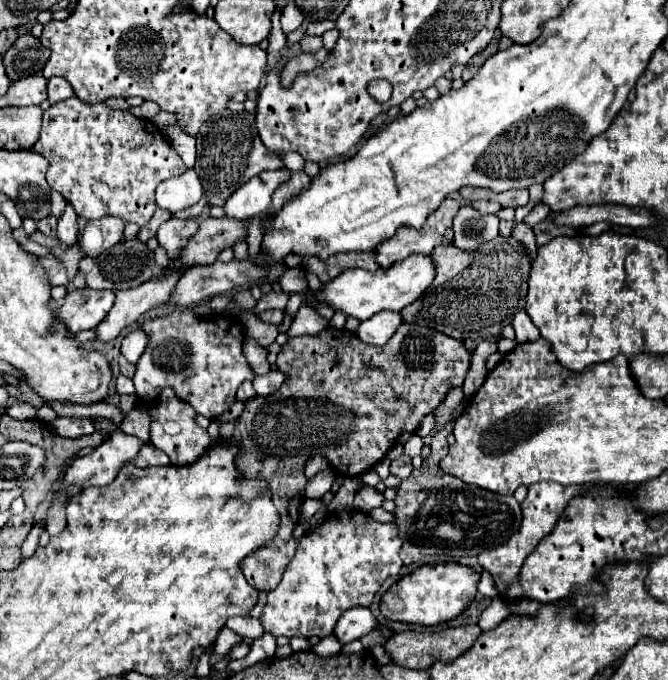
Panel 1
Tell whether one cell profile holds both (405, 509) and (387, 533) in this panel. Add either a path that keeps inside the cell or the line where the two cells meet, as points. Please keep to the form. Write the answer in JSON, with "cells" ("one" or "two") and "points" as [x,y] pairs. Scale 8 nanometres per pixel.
{"cells":"two","points":[[395,521],[396,526],[398,527],[400,538],[402,539],[402,547],[400,548],[399,555],[402,559],[403,565]]}

